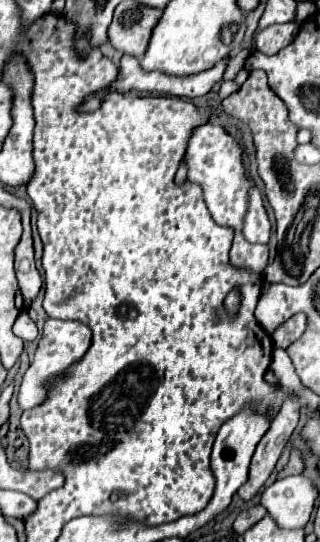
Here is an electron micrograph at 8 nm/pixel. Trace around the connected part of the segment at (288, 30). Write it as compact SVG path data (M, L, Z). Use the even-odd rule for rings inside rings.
M285 22L285 24L273 24L261 30L255 38L255 46L263 54L277 54L281 48L293 42L293 38L299 32L297 22Z

